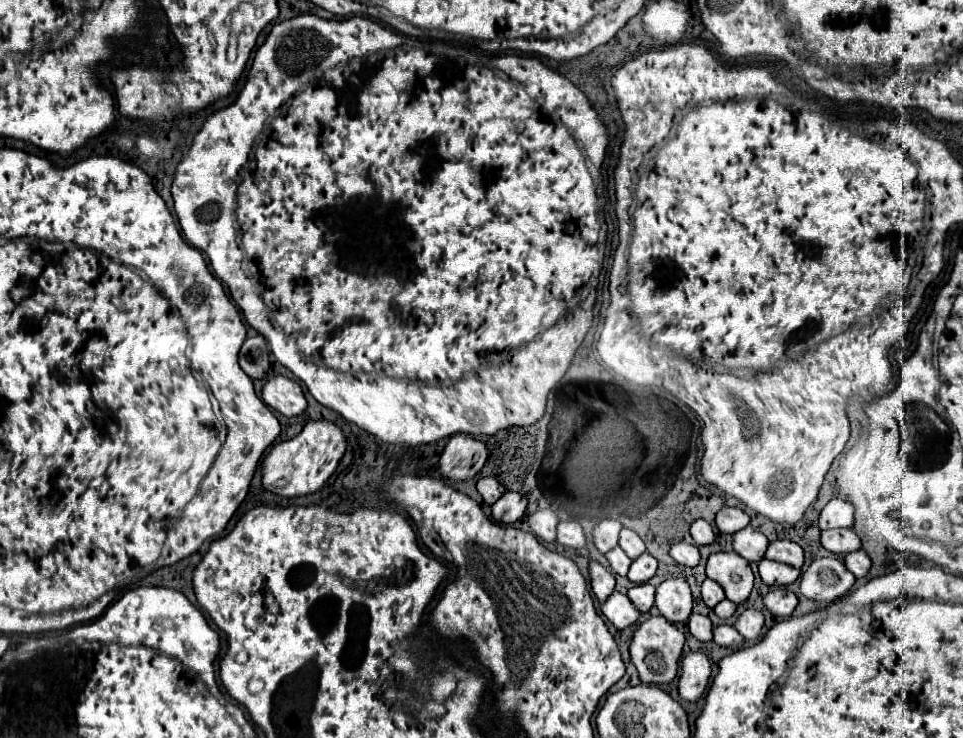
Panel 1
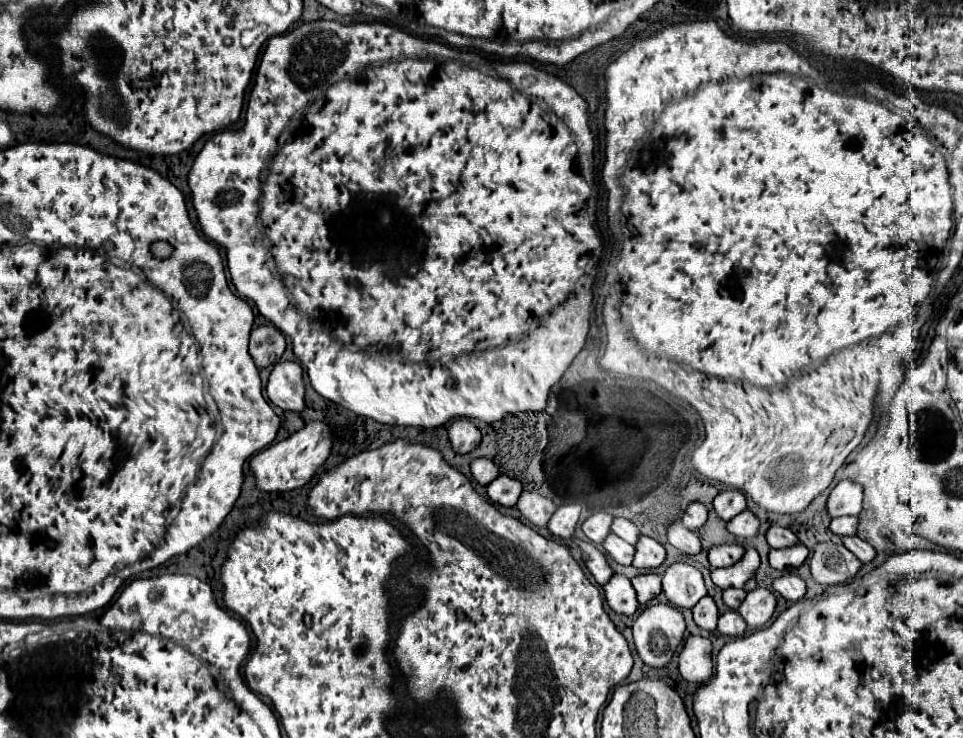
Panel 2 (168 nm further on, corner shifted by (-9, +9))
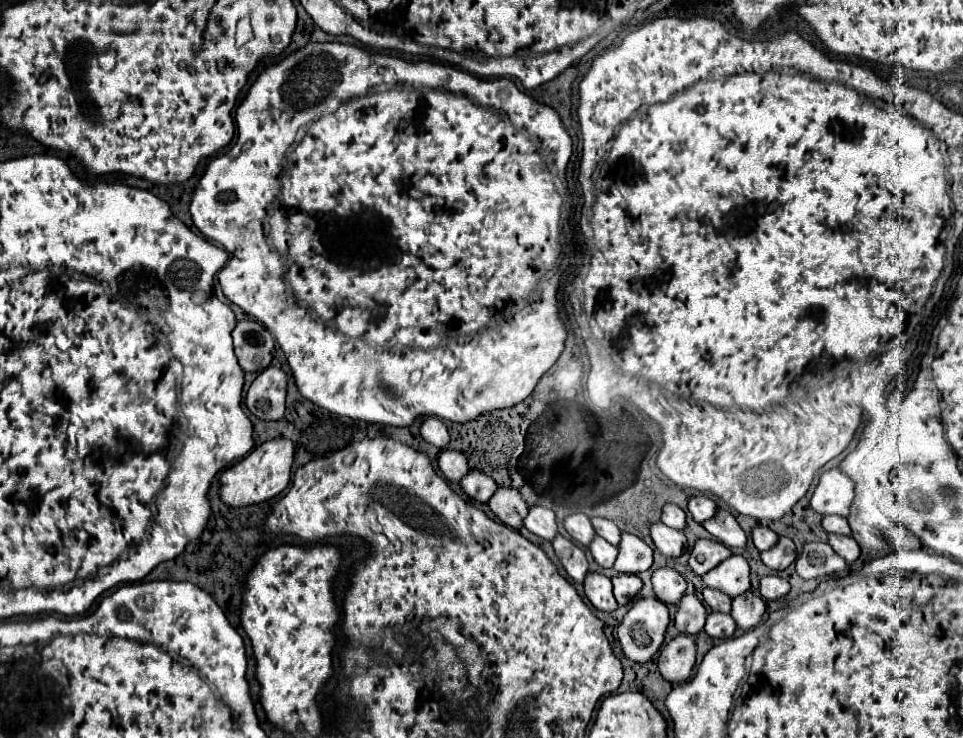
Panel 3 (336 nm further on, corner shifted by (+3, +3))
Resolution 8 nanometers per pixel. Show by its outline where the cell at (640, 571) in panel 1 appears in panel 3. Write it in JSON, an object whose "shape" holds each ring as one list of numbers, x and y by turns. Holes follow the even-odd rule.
{"shape":[[622,533,614,569,618,573,642,573,652,565,652,549,636,535]]}

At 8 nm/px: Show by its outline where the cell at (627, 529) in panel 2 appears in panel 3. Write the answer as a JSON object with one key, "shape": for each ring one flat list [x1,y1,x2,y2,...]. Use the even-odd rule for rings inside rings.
{"shape":[[594,517,592,519,592,525,594,525,594,531,604,537,608,543,612,545,618,545,620,541,620,529,616,527,616,523,612,523,610,519,600,519,600,517]]}

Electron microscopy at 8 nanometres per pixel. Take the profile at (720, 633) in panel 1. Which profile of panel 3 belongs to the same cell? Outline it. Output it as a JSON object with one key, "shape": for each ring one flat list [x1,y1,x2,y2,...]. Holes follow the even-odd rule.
{"shape":[[710,613,706,619,706,627,704,627,704,631,714,639,732,637,734,629,736,629,734,619,730,615,724,615,724,613]]}

